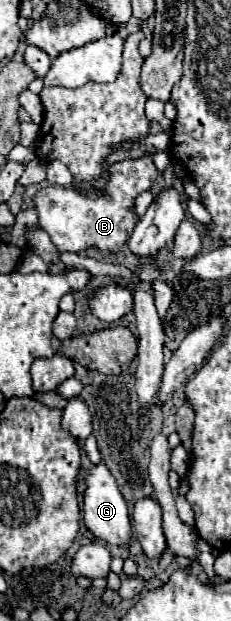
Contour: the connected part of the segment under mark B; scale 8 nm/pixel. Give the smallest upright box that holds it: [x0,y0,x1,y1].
[35,154,159,254]

